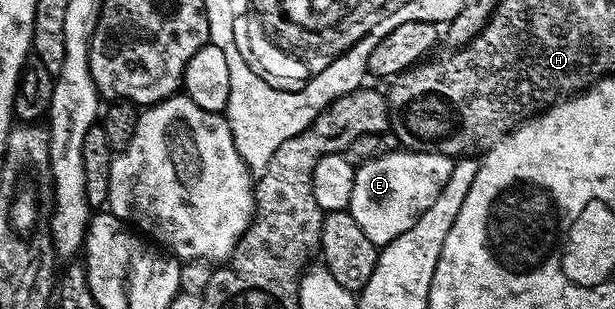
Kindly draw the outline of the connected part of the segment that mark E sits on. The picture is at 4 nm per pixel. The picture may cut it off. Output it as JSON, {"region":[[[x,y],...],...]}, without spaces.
{"region":[[[388,150],[380,152],[371,160],[358,165],[353,178],[353,198],[349,209],[351,216],[365,230],[365,238],[377,246],[393,242],[441,194],[441,186],[449,182],[449,174],[453,174],[455,160],[440,152],[413,152],[410,150]]]}

